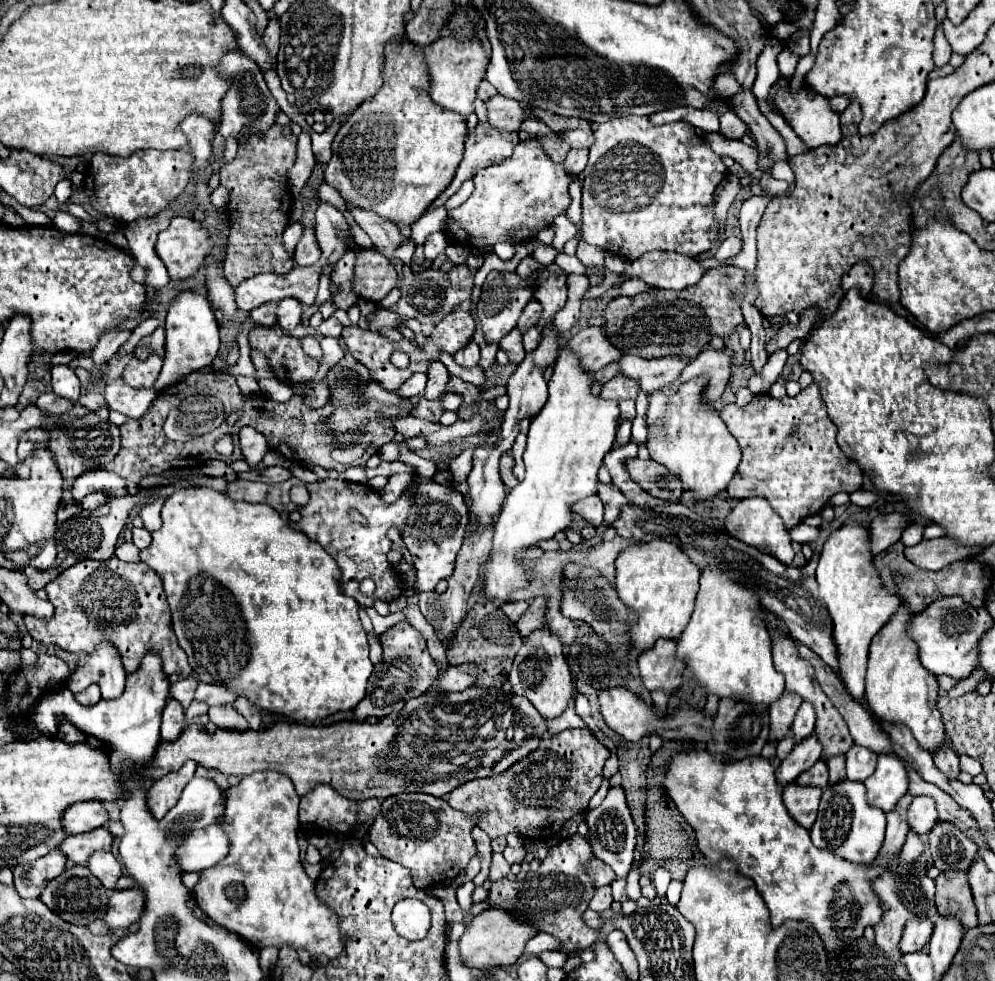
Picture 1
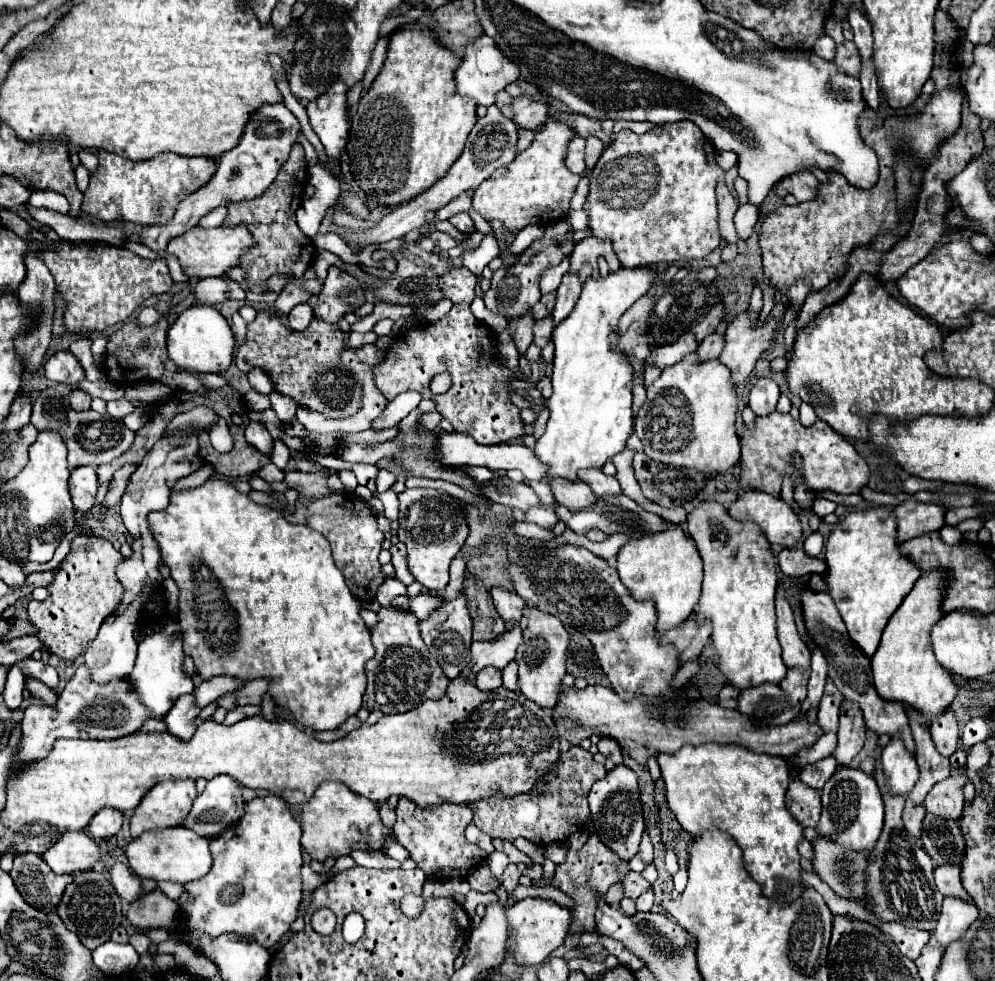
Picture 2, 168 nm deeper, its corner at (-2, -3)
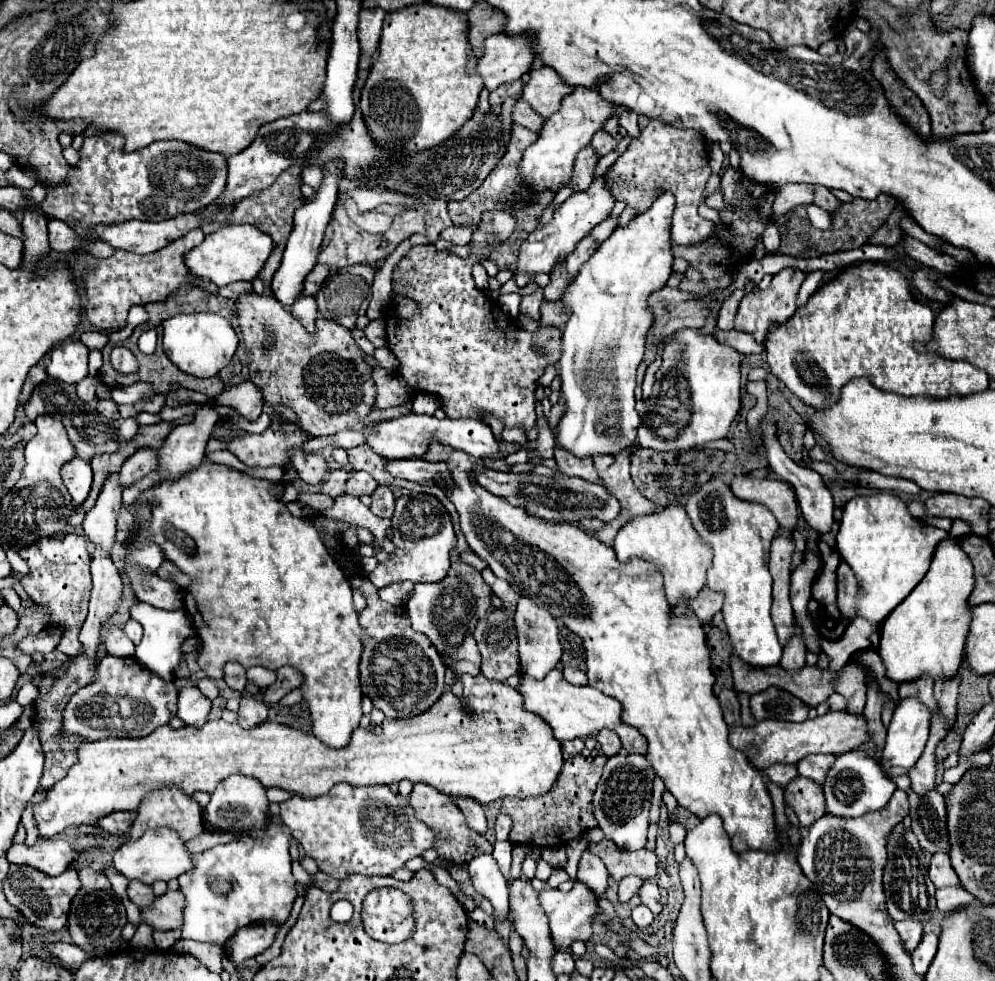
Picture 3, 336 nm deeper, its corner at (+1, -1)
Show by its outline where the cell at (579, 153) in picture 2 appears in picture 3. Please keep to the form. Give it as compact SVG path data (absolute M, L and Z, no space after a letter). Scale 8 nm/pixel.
M590 145L584 147L574 161L574 177L570 181L570 187L578 191L586 191L592 183L596 163L598 163L598 155L594 153L594 149Z

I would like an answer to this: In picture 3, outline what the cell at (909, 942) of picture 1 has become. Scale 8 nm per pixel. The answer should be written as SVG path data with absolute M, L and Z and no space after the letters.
M898 921L896 931L900 933L902 945L908 953L912 953L922 941L922 925L918 921Z

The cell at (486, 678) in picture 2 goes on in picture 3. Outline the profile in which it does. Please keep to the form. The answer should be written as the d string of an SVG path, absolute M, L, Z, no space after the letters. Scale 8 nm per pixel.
M492 609L474 629L474 639L482 653L482 675L506 681L518 669L518 641L508 609Z

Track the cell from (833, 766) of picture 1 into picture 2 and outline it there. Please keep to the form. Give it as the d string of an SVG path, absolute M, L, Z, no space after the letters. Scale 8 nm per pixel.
M845 699L841 705L841 717L839 717L839 745L833 757L839 765L851 765L853 757L861 751L865 741L865 719L861 719L861 709L857 703Z

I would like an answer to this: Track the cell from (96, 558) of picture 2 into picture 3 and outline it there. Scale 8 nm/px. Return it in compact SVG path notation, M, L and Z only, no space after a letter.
M62 535L38 541L38 545L30 549L22 549L20 555L28 567L30 575L22 577L20 583L24 591L32 597L32 601L42 607L50 615L50 623L56 623L62 629L62 639L58 643L58 651L70 657L82 653L82 643L78 639L78 631L86 619L88 599L90 599L90 549L86 547L86 537L80 535Z

